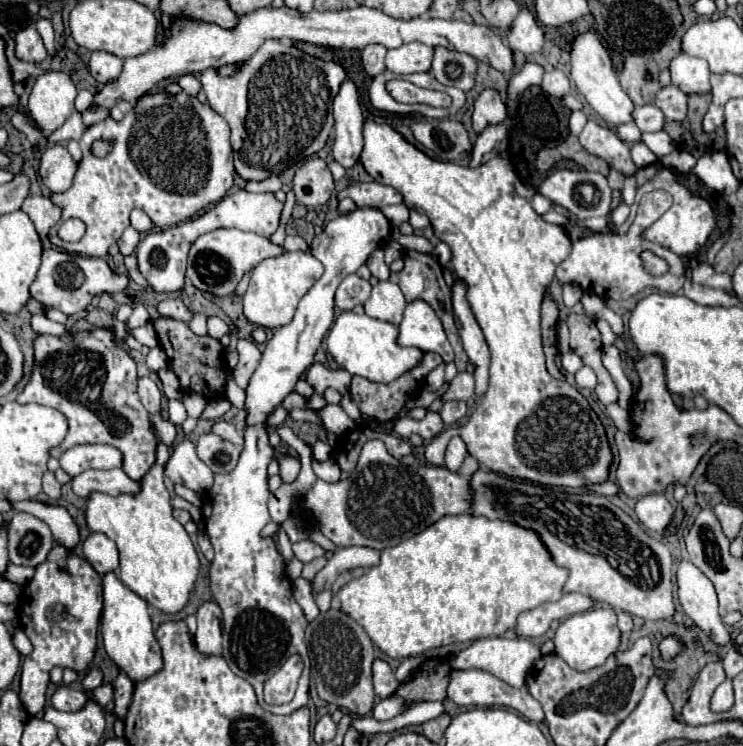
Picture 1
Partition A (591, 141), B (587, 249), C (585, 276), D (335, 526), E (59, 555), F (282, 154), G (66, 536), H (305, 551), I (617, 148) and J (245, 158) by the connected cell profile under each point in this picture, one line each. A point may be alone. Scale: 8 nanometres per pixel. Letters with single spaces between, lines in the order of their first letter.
A I
B C
D
E
F J
G
H

